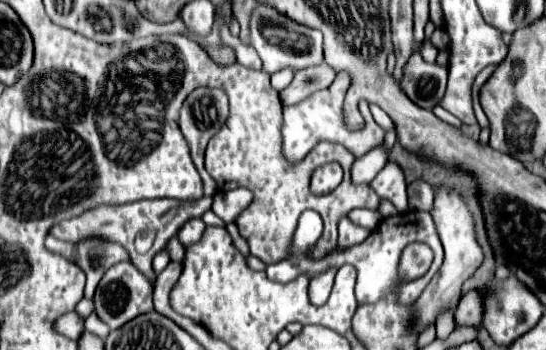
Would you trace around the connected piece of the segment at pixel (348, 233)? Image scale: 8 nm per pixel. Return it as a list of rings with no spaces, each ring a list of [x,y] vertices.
[[[341,219],[341,223],[339,223],[339,239],[337,239],[335,251],[345,251],[345,249],[351,249],[353,245],[363,243],[369,233],[371,233],[369,229],[357,227],[349,219]]]

